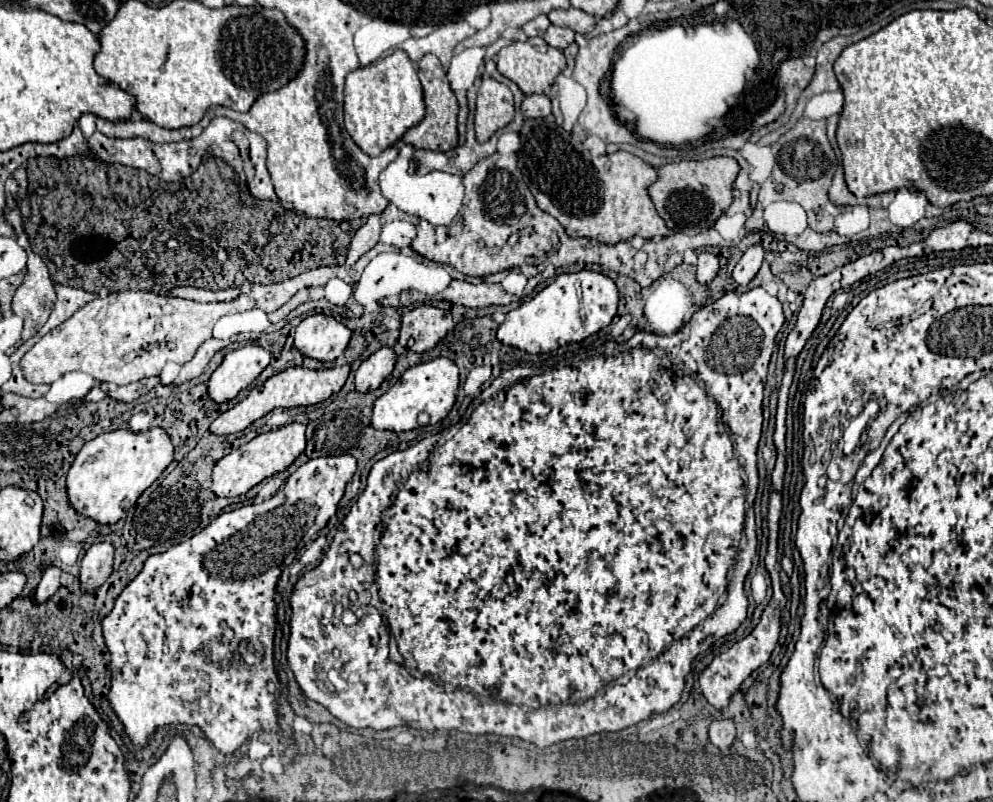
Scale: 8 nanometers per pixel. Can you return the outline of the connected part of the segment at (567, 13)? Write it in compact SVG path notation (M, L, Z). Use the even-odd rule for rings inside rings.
M568 8L568 10L552 10L548 14L550 22L556 24L556 26L566 26L566 28L572 28L574 32L578 34L588 34L594 30L596 26L596 18L582 12L582 10L576 10L576 8Z

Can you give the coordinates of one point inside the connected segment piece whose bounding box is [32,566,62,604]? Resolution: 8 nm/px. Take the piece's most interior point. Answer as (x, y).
(50, 582)

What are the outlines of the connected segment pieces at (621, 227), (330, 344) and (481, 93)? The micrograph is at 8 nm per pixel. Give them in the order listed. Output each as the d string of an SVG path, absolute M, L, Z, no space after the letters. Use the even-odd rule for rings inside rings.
M538 118L538 120L526 120L520 130L520 142L522 148L518 152L518 168L522 170L524 182L528 184L532 196L538 202L538 208L554 216L572 238L596 238L602 244L618 244L622 240L630 240L634 236L640 238L654 238L654 236L666 236L668 228L660 214L656 212L650 196L648 186L658 178L658 172L654 166L646 164L638 156L630 152L614 152L606 156L592 156L578 138L574 138L570 132L566 132L562 126L554 122L554 118Z
M312 314L304 318L294 336L294 348L314 360L332 362L344 354L352 332L332 316Z
M484 76L478 88L474 116L478 142L486 142L496 130L504 128L512 120L514 120L514 100L510 88L506 84L500 84L498 80L492 80L490 76Z

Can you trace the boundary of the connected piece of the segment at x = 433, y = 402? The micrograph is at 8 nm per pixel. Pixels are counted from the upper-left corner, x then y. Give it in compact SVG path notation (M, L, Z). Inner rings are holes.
M438 356L428 362L420 362L408 368L400 380L374 402L372 414L372 428L376 430L392 430L392 432L406 432L418 428L418 414L426 412L430 416L430 424L440 422L448 416L456 402L458 392L458 366L444 356Z

